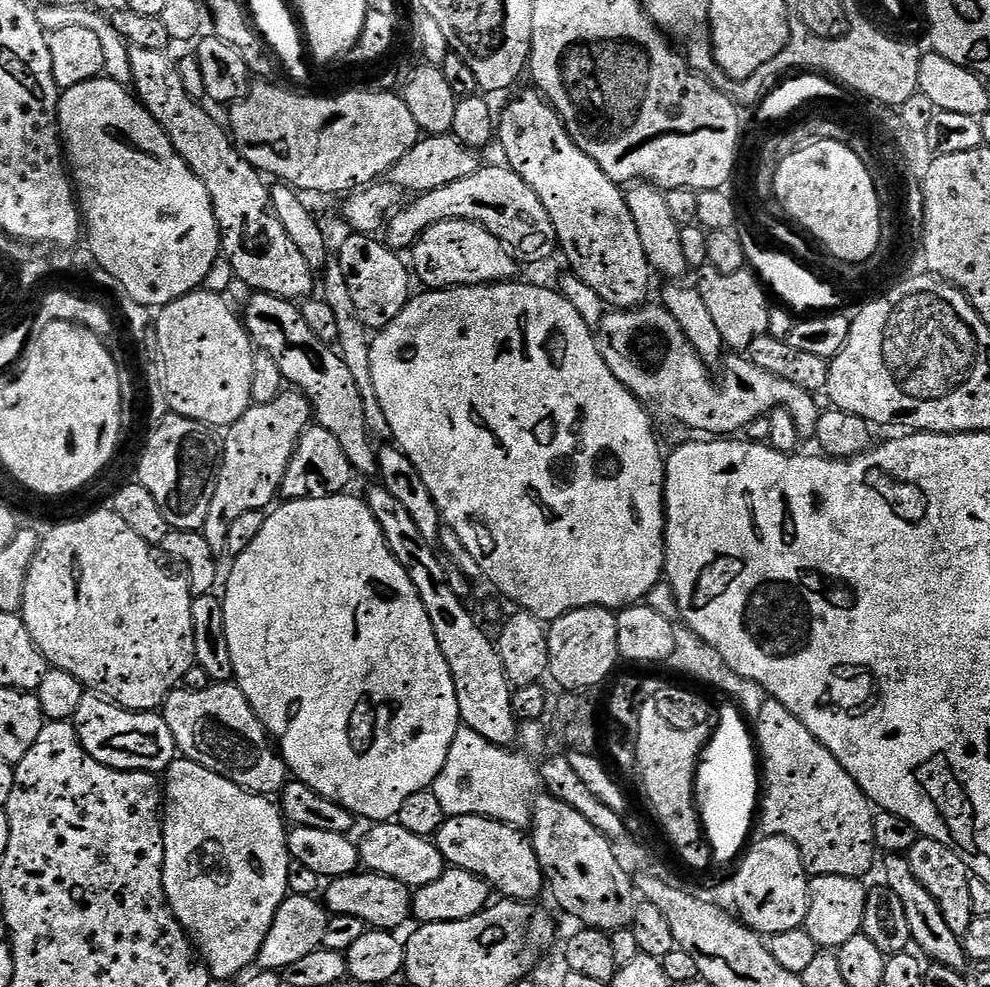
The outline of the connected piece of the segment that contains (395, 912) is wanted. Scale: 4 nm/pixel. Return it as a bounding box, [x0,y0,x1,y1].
[322,870,413,930]

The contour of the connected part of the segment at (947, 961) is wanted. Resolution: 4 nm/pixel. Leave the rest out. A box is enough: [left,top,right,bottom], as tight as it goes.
[883,854,970,970]

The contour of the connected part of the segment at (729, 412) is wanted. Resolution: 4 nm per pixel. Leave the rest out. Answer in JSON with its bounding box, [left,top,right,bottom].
[598,303,822,438]

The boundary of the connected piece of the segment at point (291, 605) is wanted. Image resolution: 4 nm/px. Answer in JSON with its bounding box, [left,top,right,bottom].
[222,495,462,822]

